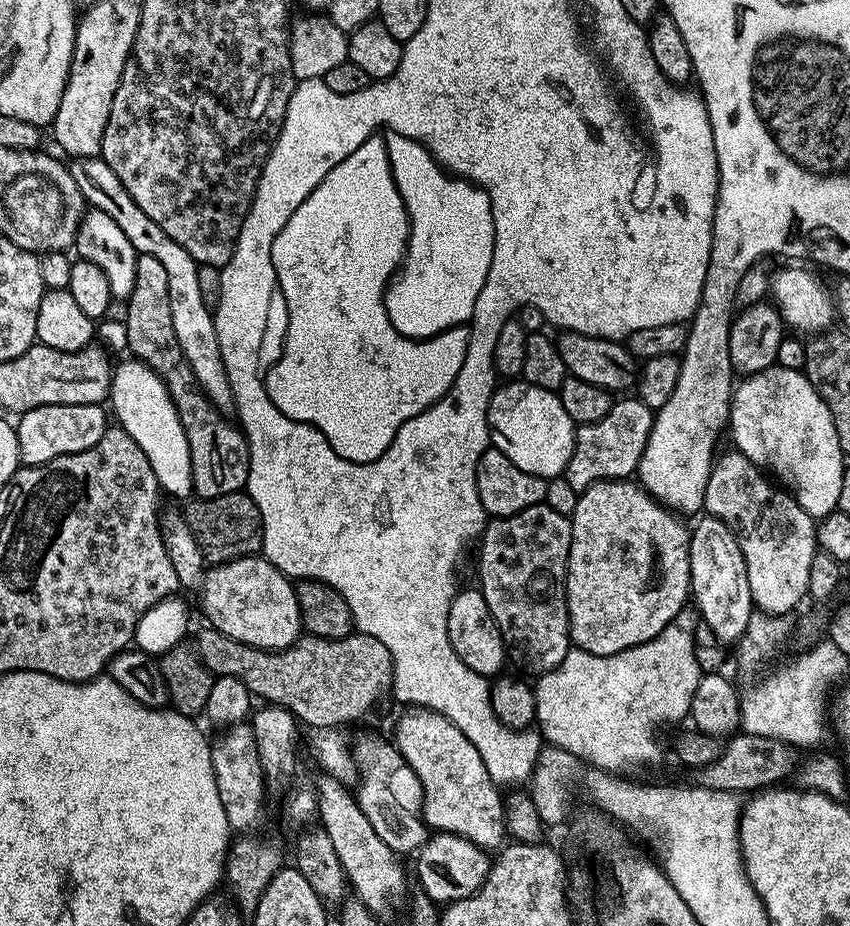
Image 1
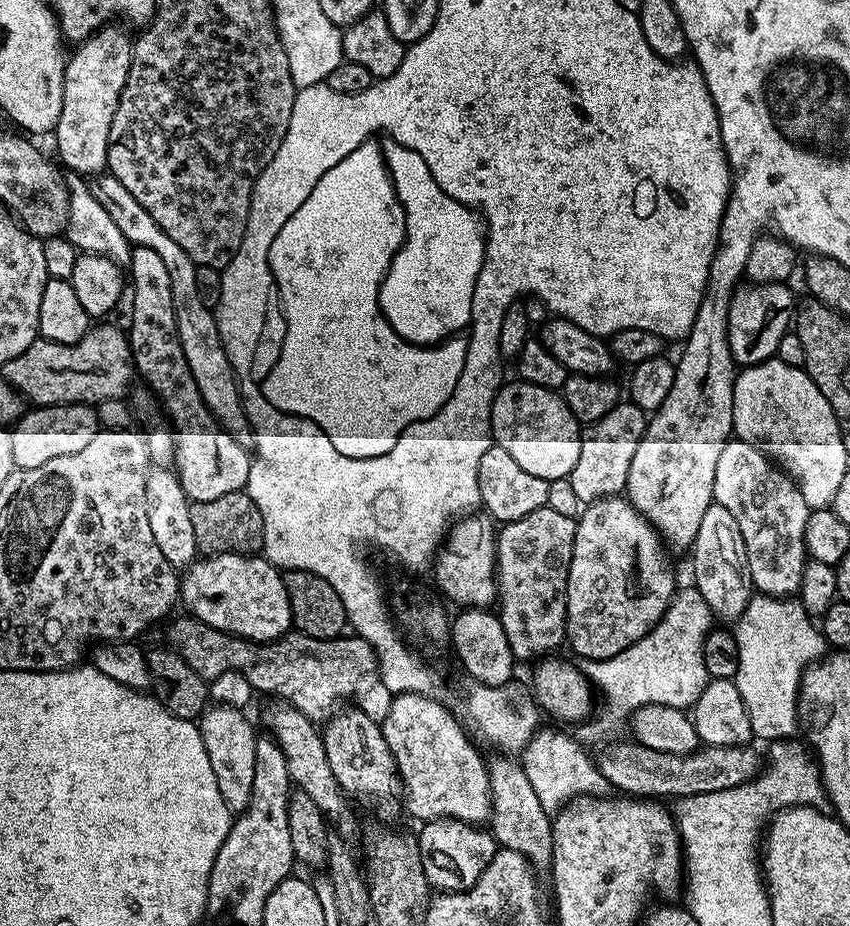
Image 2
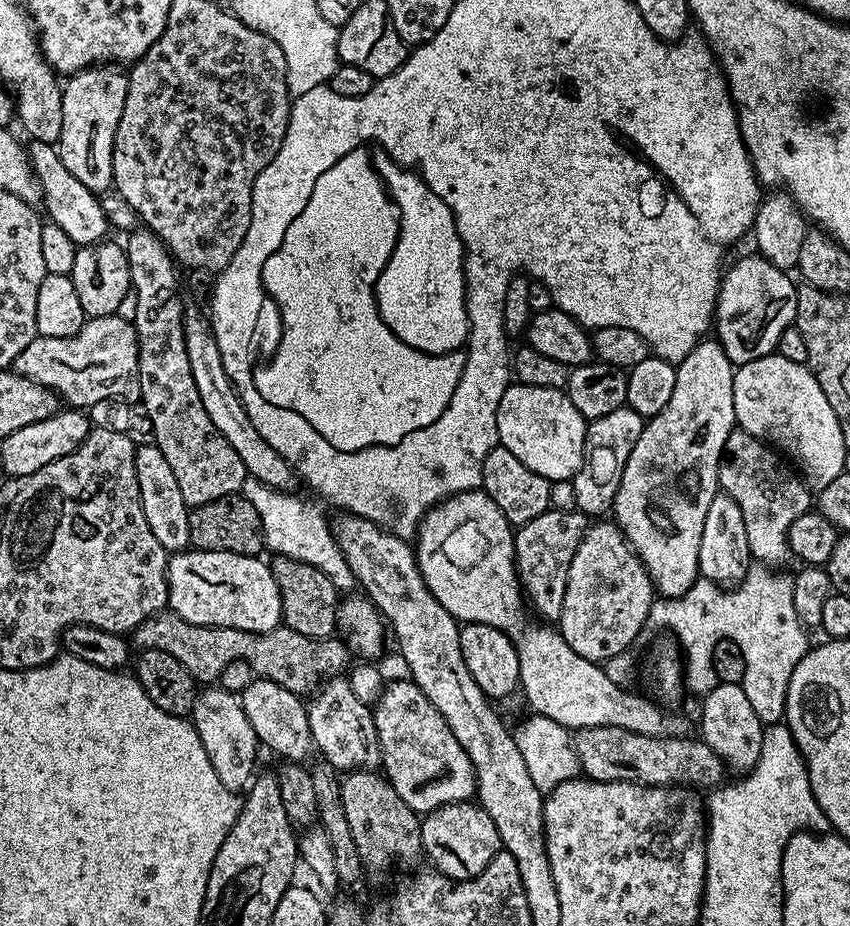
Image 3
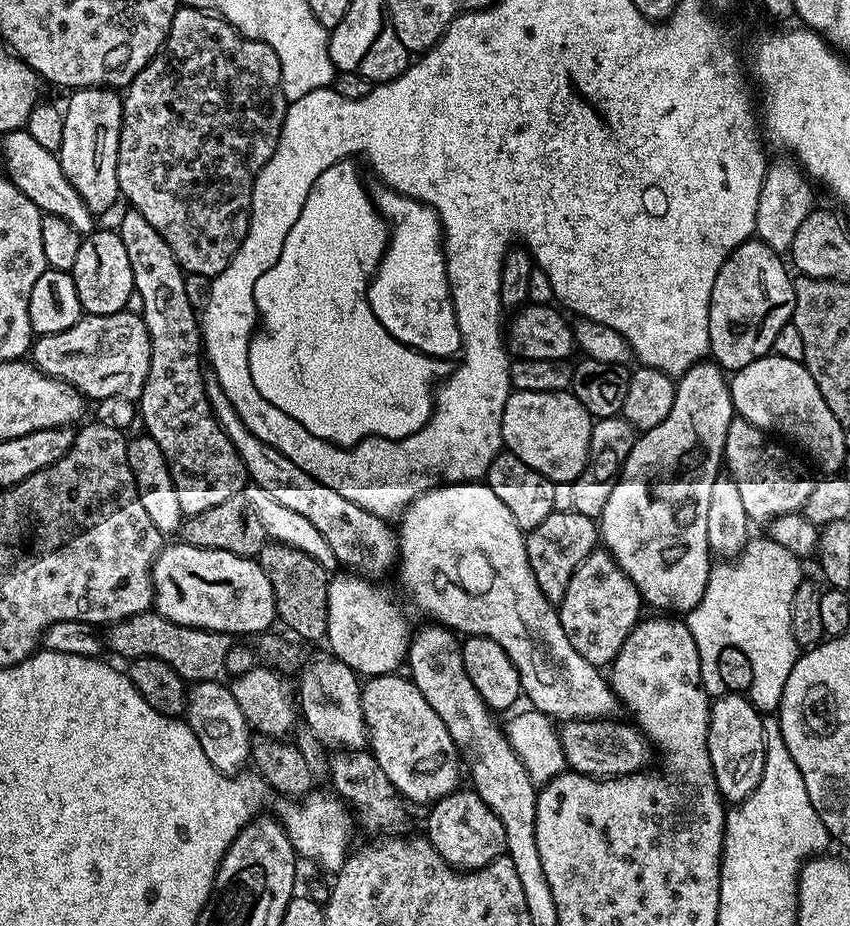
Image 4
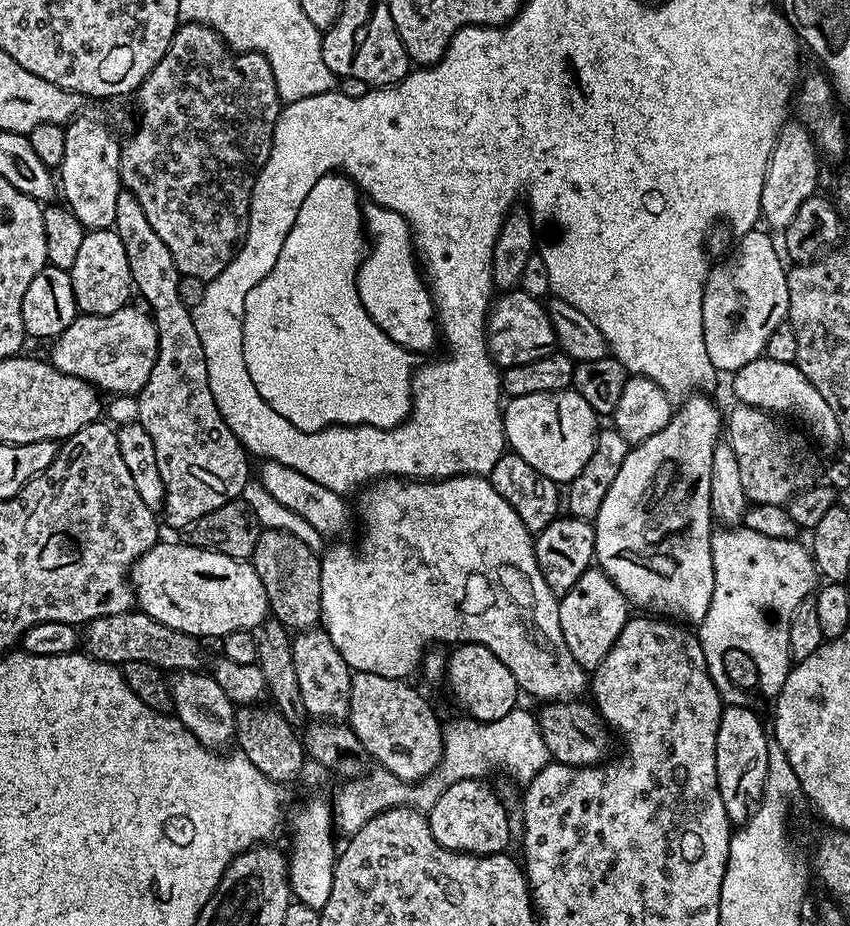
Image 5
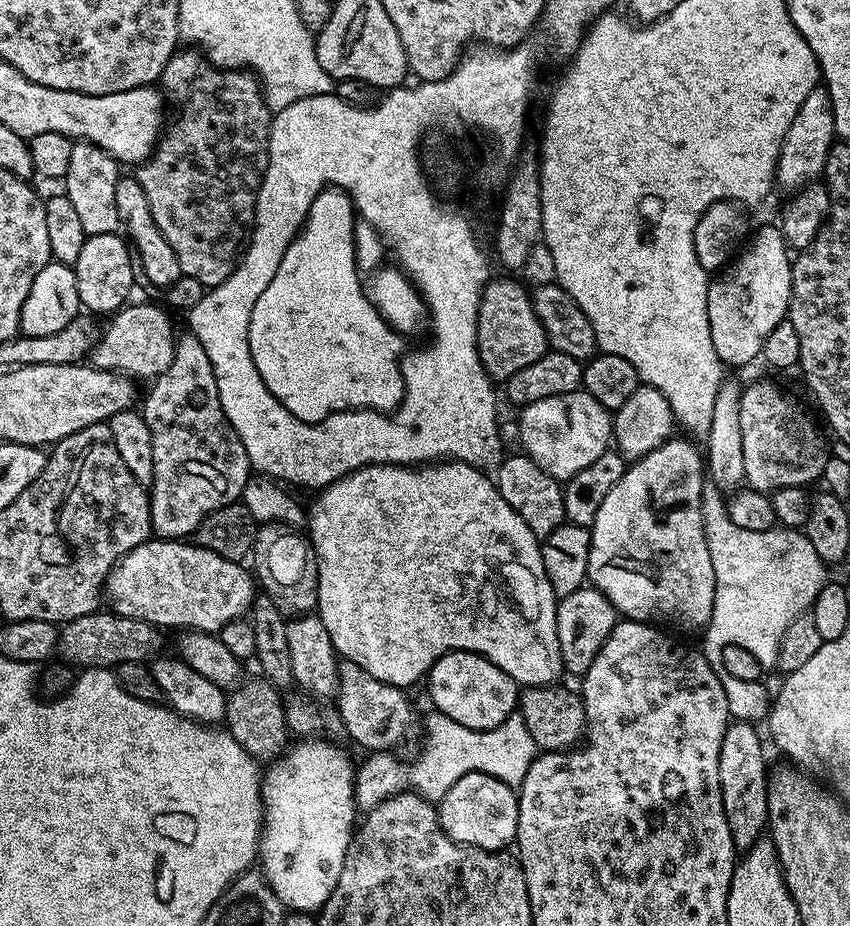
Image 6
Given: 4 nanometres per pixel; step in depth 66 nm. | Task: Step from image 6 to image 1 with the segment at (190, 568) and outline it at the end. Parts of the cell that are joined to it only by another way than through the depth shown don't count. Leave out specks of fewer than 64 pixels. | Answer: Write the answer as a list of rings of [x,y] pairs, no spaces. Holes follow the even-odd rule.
[[[259,555],[243,556],[225,564],[209,567],[204,574],[204,582],[198,589],[200,604],[204,607],[204,616],[209,625],[234,638],[243,644],[255,648],[265,648],[267,652],[276,652],[280,648],[288,648],[302,635],[298,598],[293,581],[274,567],[269,560]]]

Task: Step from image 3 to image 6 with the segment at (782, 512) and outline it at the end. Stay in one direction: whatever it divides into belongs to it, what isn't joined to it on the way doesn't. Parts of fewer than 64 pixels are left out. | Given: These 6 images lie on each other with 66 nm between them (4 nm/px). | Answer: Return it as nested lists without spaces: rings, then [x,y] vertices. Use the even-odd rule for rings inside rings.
[[[752,384],[742,391],[740,413],[747,487],[768,494],[778,488],[808,486],[811,480],[823,477],[830,459],[829,441],[824,441],[817,417],[812,417],[794,397],[787,396],[776,384]]]

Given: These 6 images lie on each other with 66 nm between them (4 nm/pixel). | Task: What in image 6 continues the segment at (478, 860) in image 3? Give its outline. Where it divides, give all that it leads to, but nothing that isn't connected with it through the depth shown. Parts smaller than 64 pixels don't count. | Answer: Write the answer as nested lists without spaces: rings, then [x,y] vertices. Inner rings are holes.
[[[471,772],[458,778],[458,782],[454,782],[454,786],[450,786],[438,801],[440,825],[445,834],[454,842],[487,852],[507,849],[507,844],[515,841],[519,809],[518,792],[513,785],[481,772]]]

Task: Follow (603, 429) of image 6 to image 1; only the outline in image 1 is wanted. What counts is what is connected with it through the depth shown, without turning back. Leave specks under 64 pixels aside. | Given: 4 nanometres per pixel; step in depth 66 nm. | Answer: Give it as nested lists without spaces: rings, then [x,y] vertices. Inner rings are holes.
[[[516,378],[504,382],[493,391],[488,403],[488,438],[491,447],[498,449],[518,470],[526,470],[526,474],[534,474],[545,478],[563,477],[564,468],[570,462],[570,454],[574,450],[577,425],[572,423],[570,414],[566,414],[566,406],[562,406],[559,395],[550,390],[542,390],[542,386],[524,383]]]

